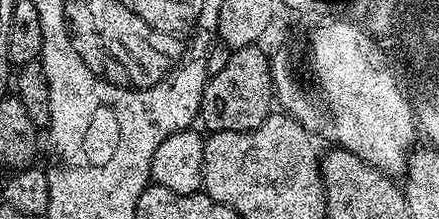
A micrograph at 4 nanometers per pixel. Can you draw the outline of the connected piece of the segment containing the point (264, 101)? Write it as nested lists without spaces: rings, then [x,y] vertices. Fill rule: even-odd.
[[[252,44],[242,49],[233,50],[224,68],[213,73],[207,80],[202,92],[200,121],[201,124],[207,125],[207,130],[210,133],[223,133],[224,131],[243,133],[244,131],[252,131],[256,127],[260,127],[260,123],[264,123],[264,119],[270,117],[276,105],[274,76],[270,73],[271,58],[268,56],[268,53],[266,57],[265,51],[260,48],[257,44]]]

